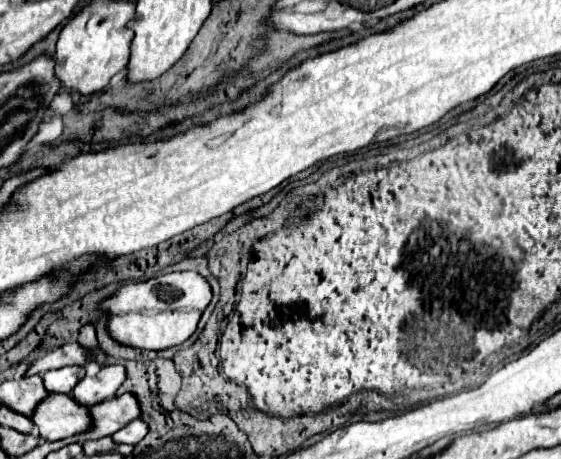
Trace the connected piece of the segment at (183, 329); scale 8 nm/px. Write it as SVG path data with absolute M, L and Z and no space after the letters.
M172 272L146 282L122 286L112 298L102 302L110 312L108 330L122 344L142 350L164 350L188 340L198 328L200 316L212 302L212 288L198 272Z

